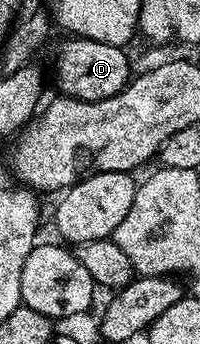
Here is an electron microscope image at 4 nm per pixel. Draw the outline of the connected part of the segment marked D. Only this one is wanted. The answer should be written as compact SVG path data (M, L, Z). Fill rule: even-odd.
M73 36L65 38L57 48L57 57L53 60L53 76L57 79L57 92L62 96L70 96L76 100L102 100L111 98L115 94L122 92L129 85L135 69L129 65L128 51L119 46L111 46L107 42L95 42L86 40L84 36Z

